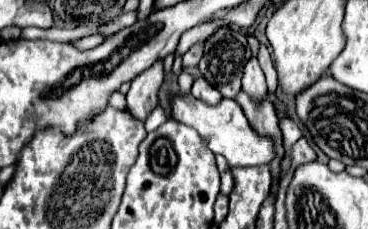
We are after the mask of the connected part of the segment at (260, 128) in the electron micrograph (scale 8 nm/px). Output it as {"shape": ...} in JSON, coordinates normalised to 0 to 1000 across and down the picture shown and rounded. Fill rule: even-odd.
{"shape":[[[663,402],[647,410],[641,445],[652,454],[658,489],[668,498],[668,515],[679,524],[679,550],[690,559],[690,576],[701,576],[707,594],[734,594],[745,611],[745,699],[734,707],[734,751],[739,751],[739,803],[750,795],[750,777],[761,769],[761,716],[772,690],[772,638],[766,638],[766,576],[755,550],[755,515],[745,498],[745,463],[734,445],[717,445],[712,463],[696,463]]]}

